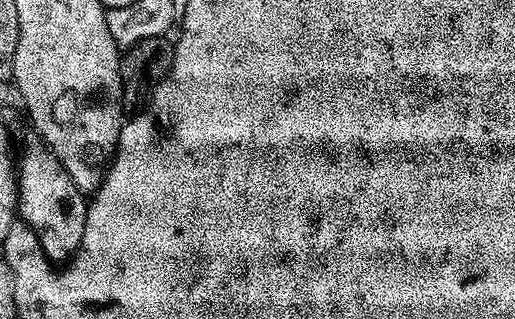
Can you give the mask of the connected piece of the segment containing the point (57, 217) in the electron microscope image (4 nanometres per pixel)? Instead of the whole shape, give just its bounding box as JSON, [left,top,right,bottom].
[18,158,88,262]

